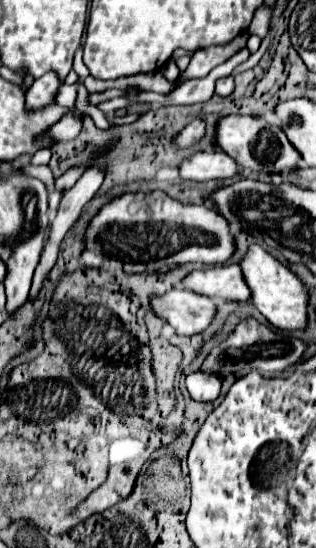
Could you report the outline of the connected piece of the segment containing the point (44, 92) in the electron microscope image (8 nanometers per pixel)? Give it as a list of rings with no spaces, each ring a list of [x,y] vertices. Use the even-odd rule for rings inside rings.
[[[47,72],[45,76],[37,78],[33,86],[25,92],[25,106],[31,110],[39,110],[55,104],[55,98],[61,86],[63,86],[63,80],[57,76],[57,72]]]

